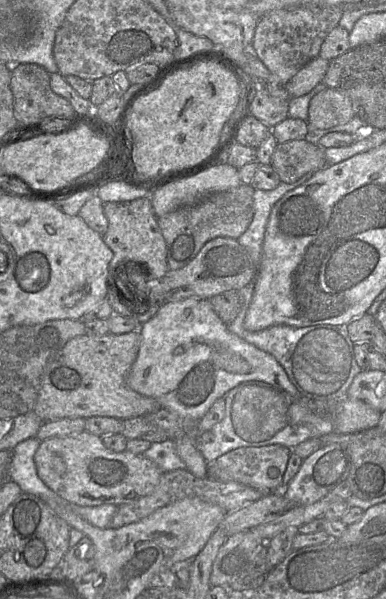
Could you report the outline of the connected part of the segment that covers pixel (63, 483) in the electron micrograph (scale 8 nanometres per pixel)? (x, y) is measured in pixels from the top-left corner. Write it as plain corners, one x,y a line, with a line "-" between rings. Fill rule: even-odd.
86,430
75,435
50,437
41,441
35,452
34,462
39,478
47,487
63,499
80,506
119,506
138,499
152,492
163,474
159,467
143,454
134,454
128,450
114,452
104,445
100,436

